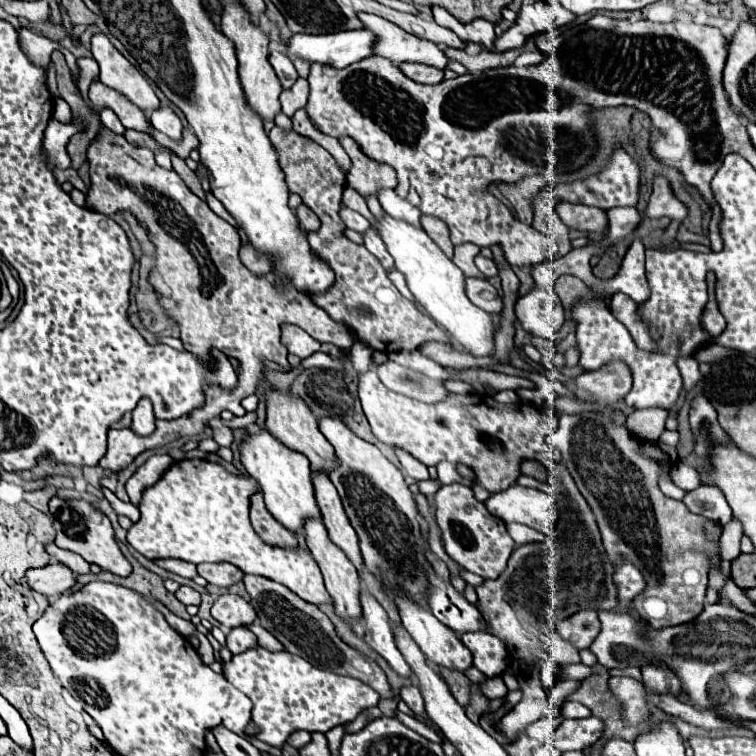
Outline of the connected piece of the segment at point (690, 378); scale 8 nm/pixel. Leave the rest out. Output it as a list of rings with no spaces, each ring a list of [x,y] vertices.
[[[694,357],[678,359],[678,367],[680,367],[682,379],[684,379],[684,391],[688,393],[688,391],[694,389],[694,385],[702,379],[702,375],[700,375],[700,371],[698,371],[698,361],[696,361]]]

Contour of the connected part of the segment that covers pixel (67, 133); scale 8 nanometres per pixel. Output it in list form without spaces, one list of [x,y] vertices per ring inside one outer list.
[[[52,119],[44,131],[44,139],[42,139],[42,153],[46,155],[46,163],[54,163],[60,169],[68,169],[70,167],[70,159],[66,155],[66,145],[70,141],[70,137],[78,131],[78,127],[74,123],[82,123],[78,119],[74,119],[72,123],[60,123],[56,119]]]

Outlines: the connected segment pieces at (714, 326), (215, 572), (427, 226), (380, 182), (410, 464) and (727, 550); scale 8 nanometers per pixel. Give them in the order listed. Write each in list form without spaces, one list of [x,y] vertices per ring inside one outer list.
[[[709,272],[706,281],[708,281],[708,303],[706,303],[706,309],[702,313],[702,323],[704,323],[704,327],[706,327],[706,331],[710,335],[718,335],[718,333],[724,331],[726,319],[724,319],[724,315],[720,313],[720,309],[716,305],[716,293],[714,293],[714,285],[716,285],[715,274]]]
[[[200,563],[198,575],[202,575],[208,583],[218,587],[230,587],[238,581],[242,581],[244,571],[230,565],[230,563]]]
[[[424,215],[424,217],[420,219],[420,223],[422,223],[422,229],[432,237],[432,241],[446,253],[446,257],[452,259],[452,255],[454,255],[454,245],[452,245],[452,241],[450,241],[450,237],[448,237],[448,229],[446,229],[444,221],[440,221],[440,219],[436,219],[436,217]]]
[[[342,137],[340,143],[352,159],[352,169],[346,177],[346,181],[360,195],[364,195],[364,197],[374,195],[376,197],[382,187],[386,187],[386,189],[396,187],[396,173],[392,167],[366,159],[366,155],[360,153],[360,147],[350,137]]]
[[[394,447],[394,449],[396,449],[396,455],[398,455],[400,463],[402,463],[402,469],[404,469],[410,477],[414,477],[416,481],[430,479],[430,475],[428,475],[428,467],[426,467],[424,463],[420,463],[418,459],[414,459],[408,451],[404,451],[404,449],[400,449],[400,447]]]
[[[732,517],[730,523],[724,525],[720,535],[720,557],[722,559],[736,559],[740,555],[740,537],[742,537],[742,523]]]

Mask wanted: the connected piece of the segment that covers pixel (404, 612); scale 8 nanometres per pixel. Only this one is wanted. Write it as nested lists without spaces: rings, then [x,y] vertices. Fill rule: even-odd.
[[[396,595],[394,597],[396,605],[398,605],[398,611],[400,611],[400,619],[402,619],[402,625],[404,629],[410,633],[410,637],[416,641],[416,645],[420,647],[420,651],[424,653],[424,657],[440,667],[448,667],[448,669],[456,669],[456,671],[466,671],[472,667],[472,653],[470,649],[460,641],[460,637],[448,629],[444,623],[440,623],[430,611],[418,607],[414,601],[410,601],[408,597],[400,597]]]

